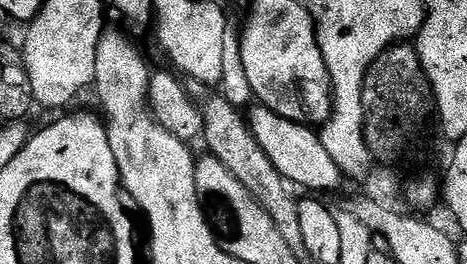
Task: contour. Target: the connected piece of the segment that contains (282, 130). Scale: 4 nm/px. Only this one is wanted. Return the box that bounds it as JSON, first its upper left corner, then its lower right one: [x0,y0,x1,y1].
[250,106,345,194]

